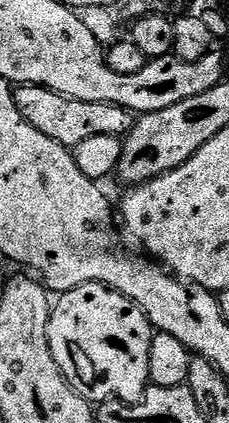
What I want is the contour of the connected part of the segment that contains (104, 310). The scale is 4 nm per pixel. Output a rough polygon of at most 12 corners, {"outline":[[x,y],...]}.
{"outline":[[86,284],[54,301],[49,350],[88,402],[138,404],[153,329]]}

